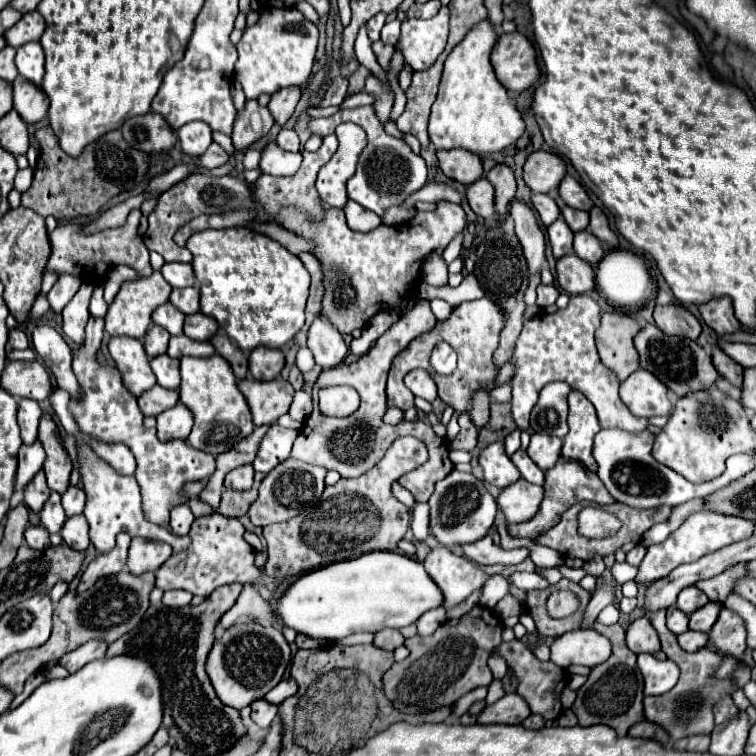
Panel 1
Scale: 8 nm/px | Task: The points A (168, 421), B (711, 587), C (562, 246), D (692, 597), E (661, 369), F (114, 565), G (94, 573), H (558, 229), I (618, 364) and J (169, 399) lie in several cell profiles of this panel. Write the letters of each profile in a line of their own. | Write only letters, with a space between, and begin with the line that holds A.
A
B
C H
D
E
F G
I
J

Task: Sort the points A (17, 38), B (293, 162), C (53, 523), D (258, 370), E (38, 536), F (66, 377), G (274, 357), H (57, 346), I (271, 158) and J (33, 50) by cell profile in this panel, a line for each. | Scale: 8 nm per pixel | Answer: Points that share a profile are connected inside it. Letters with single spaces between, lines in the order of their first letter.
A
B I
C
D G
E
F H
J

